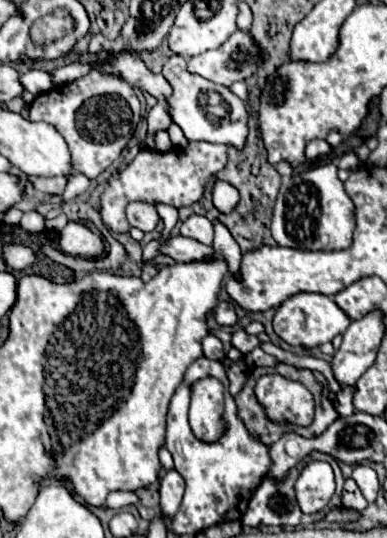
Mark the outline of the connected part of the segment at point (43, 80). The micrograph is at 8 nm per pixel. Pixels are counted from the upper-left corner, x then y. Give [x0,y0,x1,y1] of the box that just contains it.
[21,69,53,95]

